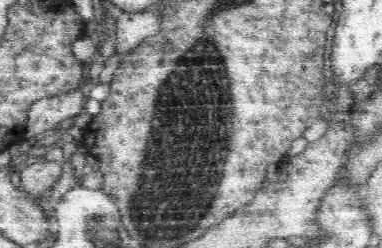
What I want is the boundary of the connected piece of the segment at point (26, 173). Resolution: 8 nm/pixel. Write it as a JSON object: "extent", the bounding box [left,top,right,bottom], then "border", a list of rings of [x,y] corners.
{"extent":[19,157,63,195],"border":[[[42,157],[36,163],[21,169],[19,172],[21,188],[26,189],[27,193],[46,195],[57,184],[63,169],[59,162],[49,162]]]}

